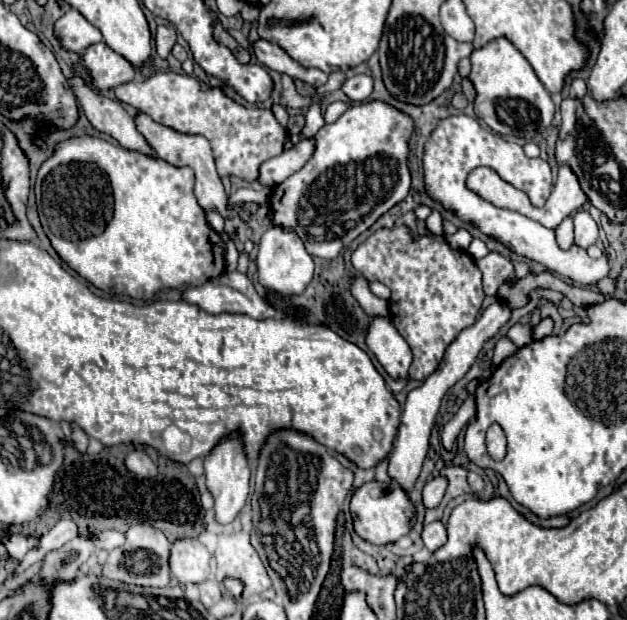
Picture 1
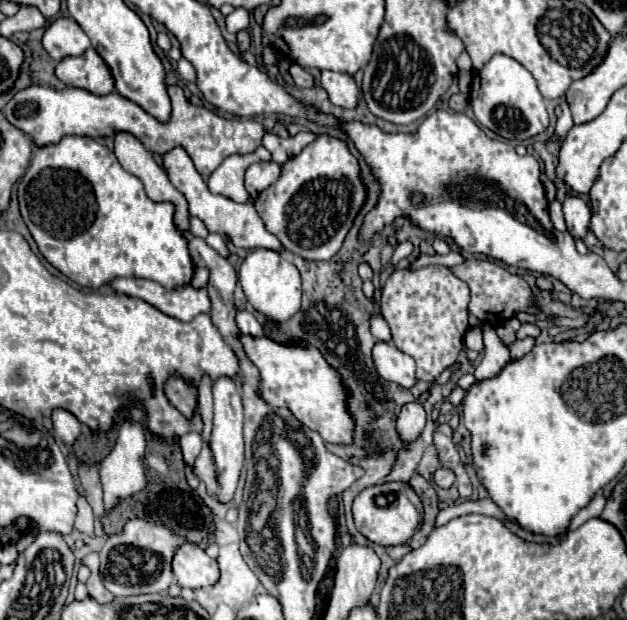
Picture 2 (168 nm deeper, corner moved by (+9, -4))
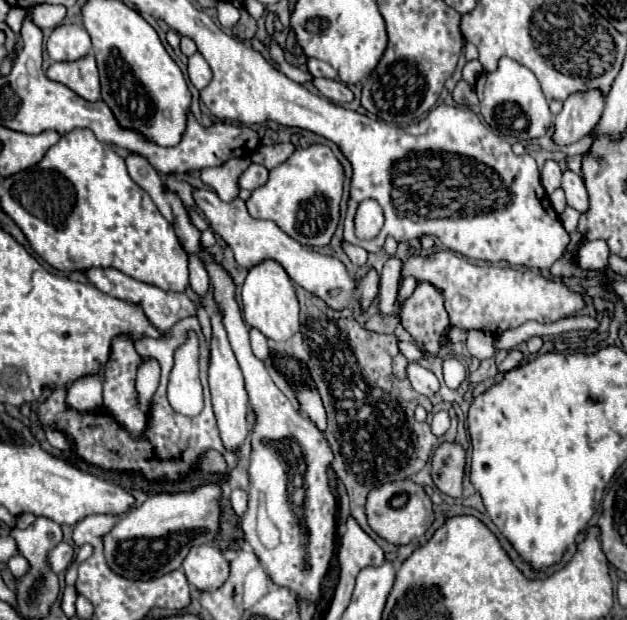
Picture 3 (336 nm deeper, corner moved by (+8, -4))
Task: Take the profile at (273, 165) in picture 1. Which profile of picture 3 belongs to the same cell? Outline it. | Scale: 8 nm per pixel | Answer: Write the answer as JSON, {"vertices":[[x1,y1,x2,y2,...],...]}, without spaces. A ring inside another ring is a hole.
{"vertices":[[251,164,239,178,239,186,241,188,247,188,247,190,255,190,259,186,263,186,267,182,267,176,269,176,269,170,263,168,261,164]]}

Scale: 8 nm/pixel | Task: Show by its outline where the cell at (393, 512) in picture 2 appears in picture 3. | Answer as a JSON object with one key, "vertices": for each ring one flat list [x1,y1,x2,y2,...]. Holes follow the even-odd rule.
{"vertices":[[399,480,399,482,391,482,391,484,383,484,379,488,371,490,371,496,367,496,367,522,371,526,371,530,381,536,383,540,391,542,391,544,409,544,413,538,419,538,425,534,427,526,431,526,433,522,433,512,431,512,431,504,427,502,427,498,423,500,423,490,421,486,413,484,411,480],[399,494,405,494,407,502,401,508,393,508,391,500]]}

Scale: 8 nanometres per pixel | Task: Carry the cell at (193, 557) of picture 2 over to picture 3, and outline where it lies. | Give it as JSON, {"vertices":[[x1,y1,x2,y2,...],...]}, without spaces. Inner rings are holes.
{"vertices":[[201,544,185,556,183,572,197,590,217,590,229,576,229,562,217,546]]}

